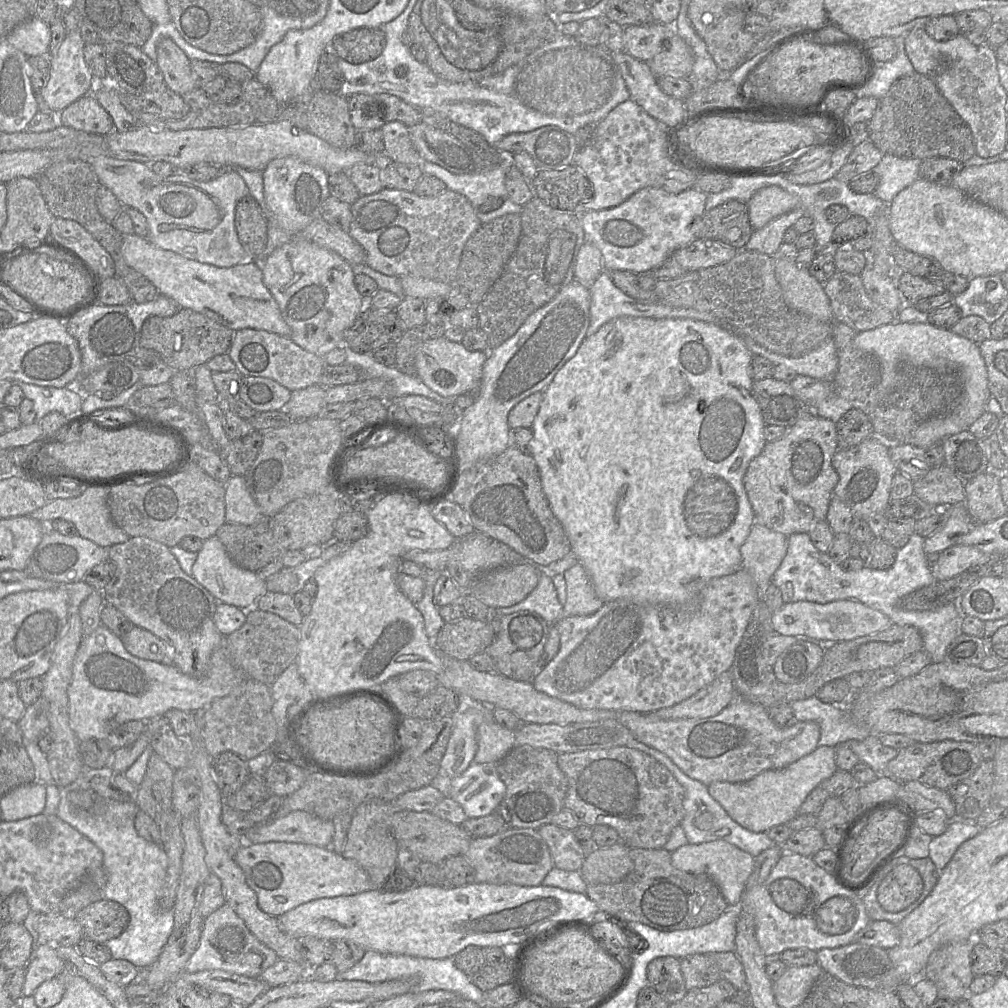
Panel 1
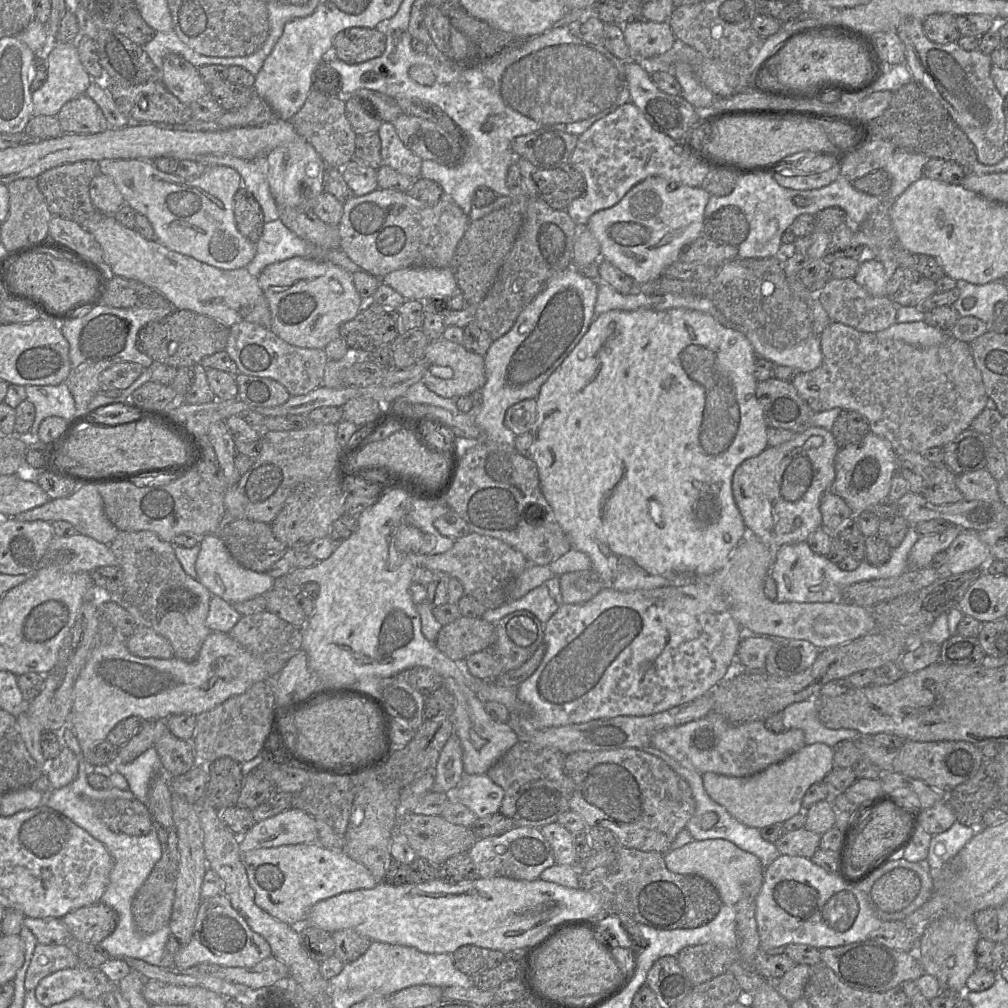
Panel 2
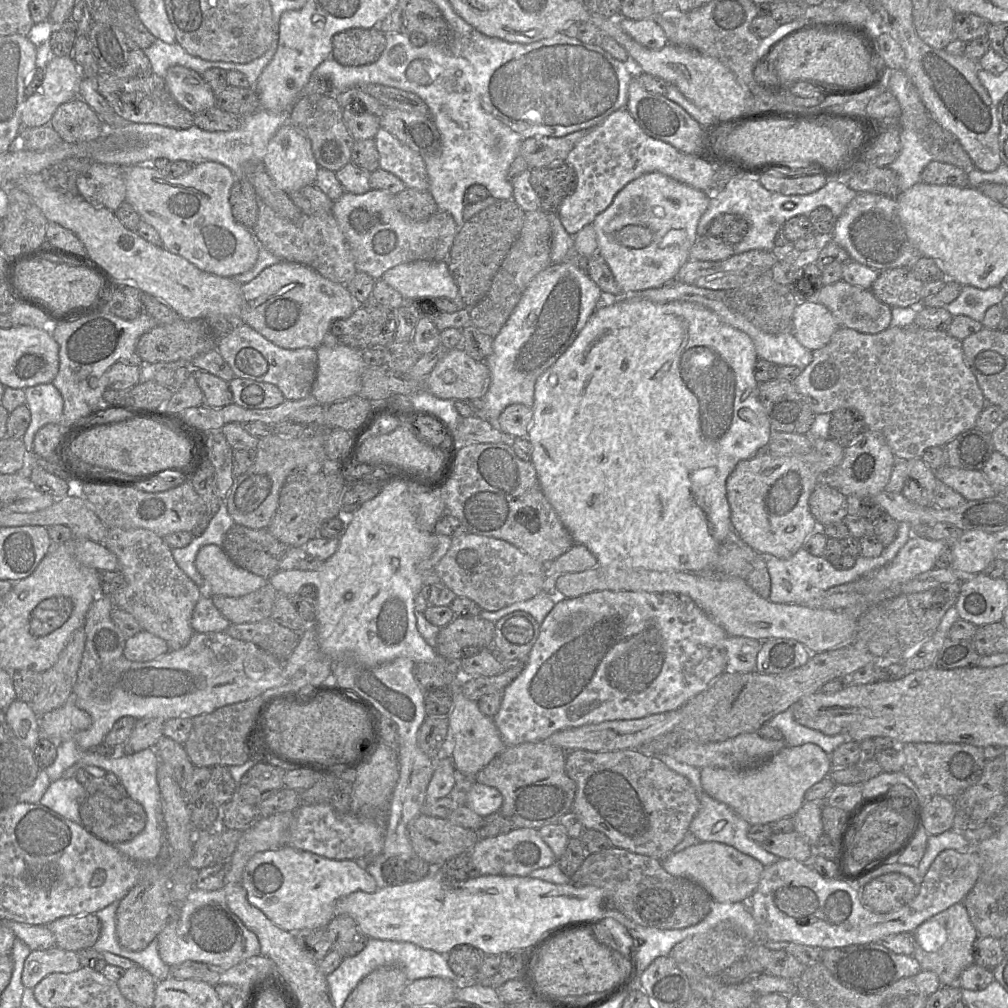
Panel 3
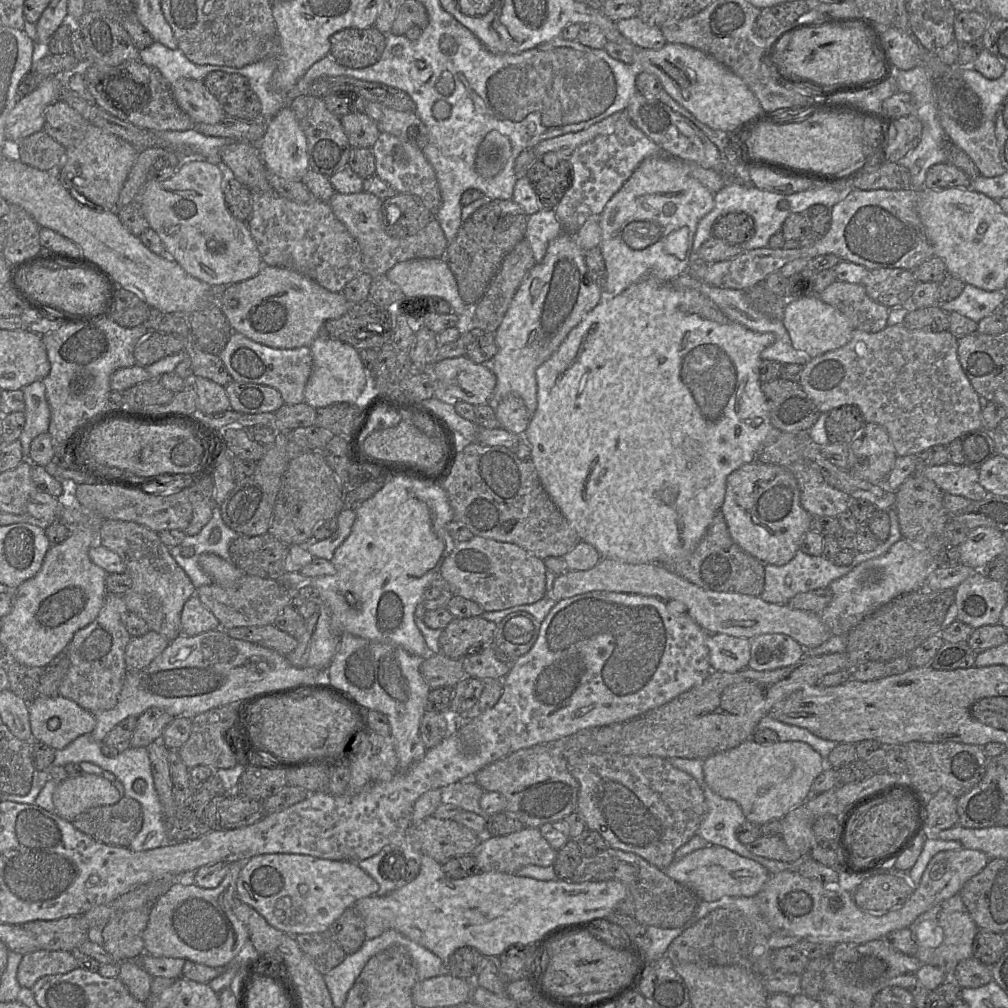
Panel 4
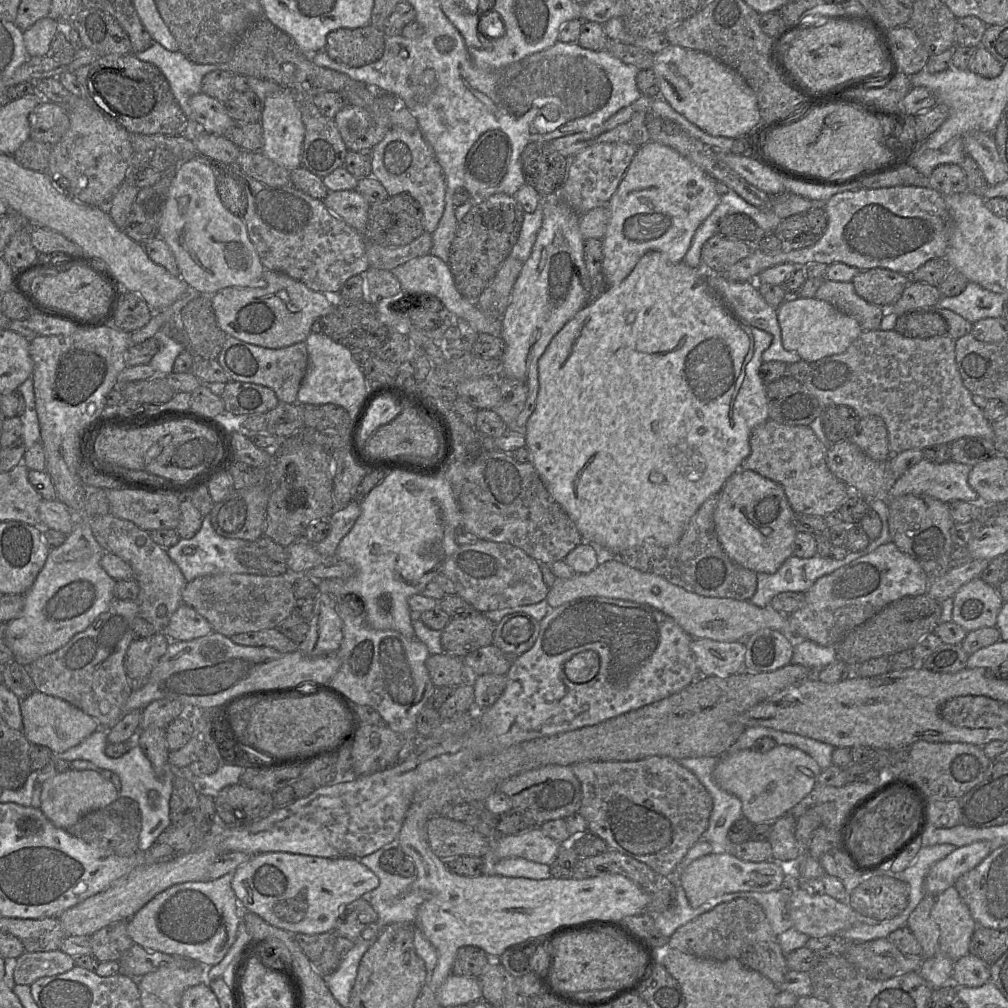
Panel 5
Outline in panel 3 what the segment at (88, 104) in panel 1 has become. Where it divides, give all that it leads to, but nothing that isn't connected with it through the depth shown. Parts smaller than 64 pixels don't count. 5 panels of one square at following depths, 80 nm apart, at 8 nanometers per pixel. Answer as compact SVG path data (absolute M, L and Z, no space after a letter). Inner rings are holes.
M79 97L61 104L50 124L61 139L69 143L92 141L107 131L98 114Z

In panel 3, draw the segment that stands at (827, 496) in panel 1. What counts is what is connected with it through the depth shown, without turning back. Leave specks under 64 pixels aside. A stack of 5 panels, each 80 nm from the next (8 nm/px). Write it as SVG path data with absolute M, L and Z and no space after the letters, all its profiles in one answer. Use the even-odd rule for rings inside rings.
M812 438L813 451L799 459L795 456L774 456L760 451L754 457L737 463L726 480L726 495L730 507L731 525L736 534L763 556L788 559L799 550L819 524L810 512L808 500L821 477L831 473L842 462L844 448L827 438Z

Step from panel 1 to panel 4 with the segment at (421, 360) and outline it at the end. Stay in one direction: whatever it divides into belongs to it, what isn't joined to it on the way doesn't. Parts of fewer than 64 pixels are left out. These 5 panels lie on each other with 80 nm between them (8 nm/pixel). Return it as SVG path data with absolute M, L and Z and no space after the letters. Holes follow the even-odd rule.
M466 356L441 360L431 365L436 378L435 398L444 401L464 401L473 406L493 403L497 379L488 364L478 364Z

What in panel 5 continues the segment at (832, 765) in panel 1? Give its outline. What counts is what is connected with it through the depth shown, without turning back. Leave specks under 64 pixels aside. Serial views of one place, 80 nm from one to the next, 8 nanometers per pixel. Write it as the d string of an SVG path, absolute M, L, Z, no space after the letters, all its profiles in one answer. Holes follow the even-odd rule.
M775 745L767 752L757 752L753 748L741 750L719 757L712 777L717 786L733 794L742 803L743 817L751 823L774 822L806 797L816 786L818 776L823 770L807 753L787 745Z

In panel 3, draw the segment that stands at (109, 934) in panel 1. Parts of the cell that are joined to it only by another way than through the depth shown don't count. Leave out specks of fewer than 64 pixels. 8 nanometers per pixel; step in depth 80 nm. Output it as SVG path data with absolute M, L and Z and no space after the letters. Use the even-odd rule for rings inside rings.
M95 914L66 916L46 926L55 937L55 947L73 952L92 948L101 931Z

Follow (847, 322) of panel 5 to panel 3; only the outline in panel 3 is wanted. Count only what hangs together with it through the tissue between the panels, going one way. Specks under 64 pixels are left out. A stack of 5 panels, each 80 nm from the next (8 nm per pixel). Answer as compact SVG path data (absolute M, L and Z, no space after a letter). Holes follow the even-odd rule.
M816 300L800 301L793 312L792 335L805 348L821 349L840 327L831 312Z

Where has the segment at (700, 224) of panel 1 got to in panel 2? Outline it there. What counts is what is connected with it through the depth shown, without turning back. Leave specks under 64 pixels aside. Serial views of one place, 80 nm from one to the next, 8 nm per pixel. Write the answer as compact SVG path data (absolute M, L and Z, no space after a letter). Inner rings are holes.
M734 205L722 207L704 219L703 234L717 242L738 247L748 236L749 223L742 210Z

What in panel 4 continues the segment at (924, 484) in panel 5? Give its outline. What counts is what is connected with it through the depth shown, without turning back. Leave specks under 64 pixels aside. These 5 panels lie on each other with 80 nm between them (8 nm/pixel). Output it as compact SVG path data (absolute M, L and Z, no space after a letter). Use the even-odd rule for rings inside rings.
M948 462L943 465L921 465L919 471L944 493L962 496L971 501L981 501L988 495L979 483L979 471L976 468Z

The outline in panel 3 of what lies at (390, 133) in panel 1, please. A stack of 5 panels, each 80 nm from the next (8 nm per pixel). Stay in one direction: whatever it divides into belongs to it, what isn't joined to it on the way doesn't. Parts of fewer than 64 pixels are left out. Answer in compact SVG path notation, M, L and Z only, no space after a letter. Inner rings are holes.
M380 127L376 136L379 168L397 176L407 188L429 191L430 184L423 157L387 130Z

